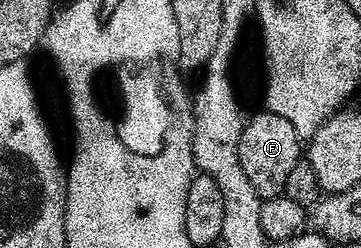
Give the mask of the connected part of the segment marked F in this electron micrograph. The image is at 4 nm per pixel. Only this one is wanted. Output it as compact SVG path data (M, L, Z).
M261 111L245 120L244 130L238 139L238 163L242 163L242 171L246 171L250 187L254 187L260 198L281 196L286 187L286 175L290 175L294 163L301 159L302 138L290 123L286 123L286 119L282 119L282 115Z

